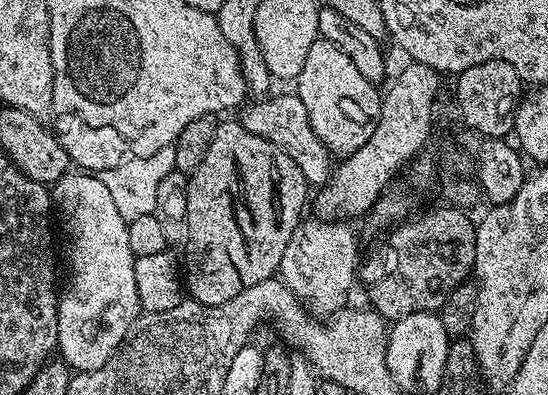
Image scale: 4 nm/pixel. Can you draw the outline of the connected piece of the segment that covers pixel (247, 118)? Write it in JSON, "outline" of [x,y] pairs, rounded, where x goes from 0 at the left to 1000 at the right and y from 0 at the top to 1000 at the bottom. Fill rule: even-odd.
{"outline":[[[542,241],[498,243],[493,253],[476,253],[436,294],[436,309],[451,329],[458,329],[458,339],[487,349],[487,359],[509,370],[509,380],[516,380],[516,390],[529,395],[538,420],[546,420],[553,451],[564,468],[584,471],[600,453],[604,387],[597,380],[597,370],[589,370],[589,359],[582,359],[575,329],[568,329],[568,309],[560,299],[560,268],[553,268]]]}

